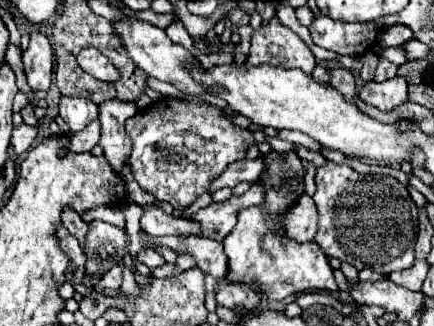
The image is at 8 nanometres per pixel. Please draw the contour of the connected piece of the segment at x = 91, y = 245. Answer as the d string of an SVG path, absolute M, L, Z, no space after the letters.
M95 221L89 225L87 231L87 241L85 241L85 271L89 275L93 273L105 273L111 267L117 265L117 255L123 255L125 247L125 231L103 223Z

